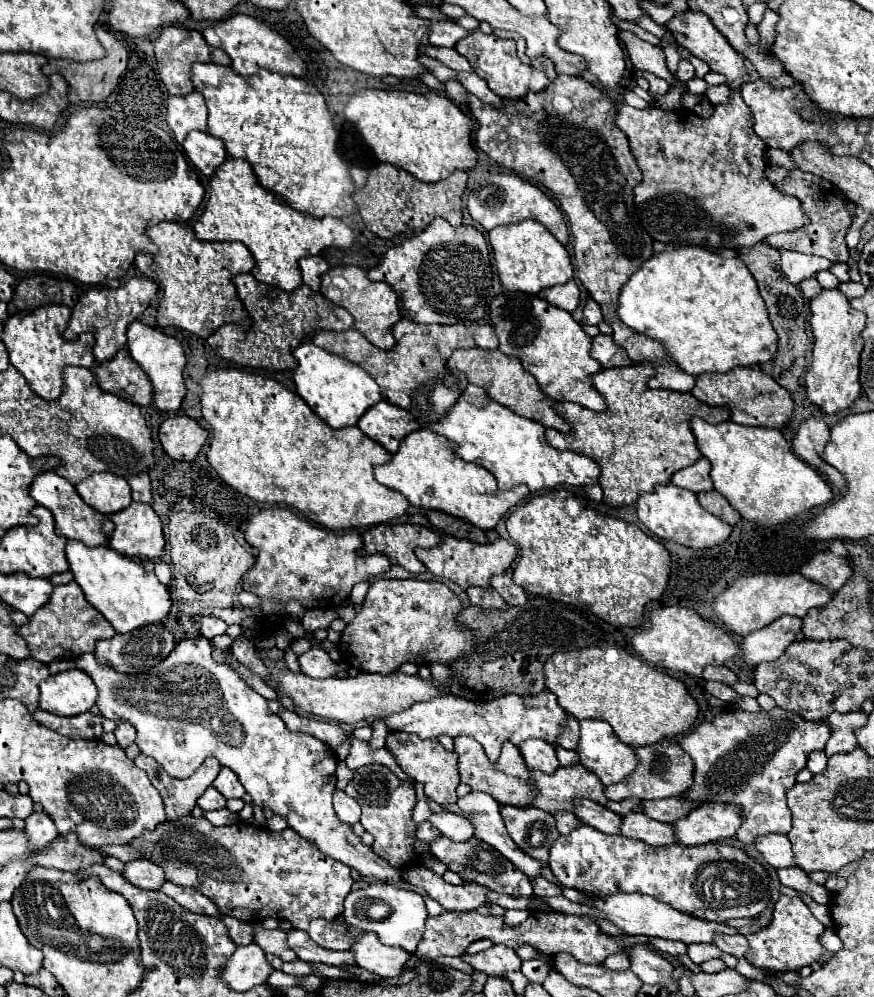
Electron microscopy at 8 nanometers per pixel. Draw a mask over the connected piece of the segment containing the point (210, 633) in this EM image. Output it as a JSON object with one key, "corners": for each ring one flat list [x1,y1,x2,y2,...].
{"corners":[[204,616,204,618,202,618,202,628,200,628,200,632,202,632,202,636,206,636,208,640,212,640,214,636,224,634,224,632,226,632,226,628,228,628,228,626,226,626,220,618]]}

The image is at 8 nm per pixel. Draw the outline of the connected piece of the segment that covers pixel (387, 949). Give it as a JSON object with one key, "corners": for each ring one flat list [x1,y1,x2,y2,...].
{"corners":[[366,932,360,938,356,938,350,952,360,968,366,968,384,978,400,976,402,966,410,960,410,954,406,950,382,944,378,936,372,932]]}

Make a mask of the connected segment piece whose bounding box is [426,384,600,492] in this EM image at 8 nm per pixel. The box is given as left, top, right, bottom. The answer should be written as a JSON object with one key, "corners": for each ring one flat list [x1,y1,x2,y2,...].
{"corners":[[474,384,466,386,444,418,430,422,426,428,456,444,454,452,462,460,490,470,496,476,500,490,510,490,516,484,526,484,530,492,556,486,586,486,596,484,600,476,600,466,596,460,578,452,562,452,552,448,546,442,544,426,514,414,506,406,494,402,482,388]]}

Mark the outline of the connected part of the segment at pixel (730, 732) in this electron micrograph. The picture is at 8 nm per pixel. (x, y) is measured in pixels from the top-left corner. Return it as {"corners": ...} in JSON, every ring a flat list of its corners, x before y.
{"corners":[[782,708,744,712,724,710,714,716,712,722,702,722,688,734,684,734,680,746,694,762,694,784,680,794,688,798,694,808,704,804,732,804,742,812,742,826,736,832,736,840,742,846,756,846,756,840,766,834,788,834,792,828,792,814,786,806,786,792,796,784,796,774,806,768,806,760,814,750,824,750,830,738,830,726,826,722,808,722,796,712]]}

